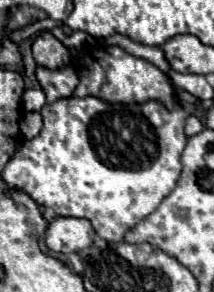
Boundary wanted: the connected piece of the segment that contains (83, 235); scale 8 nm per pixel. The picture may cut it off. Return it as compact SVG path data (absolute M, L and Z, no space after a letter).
M54 218L46 228L46 246L54 252L78 252L92 244L96 236L86 218Z

